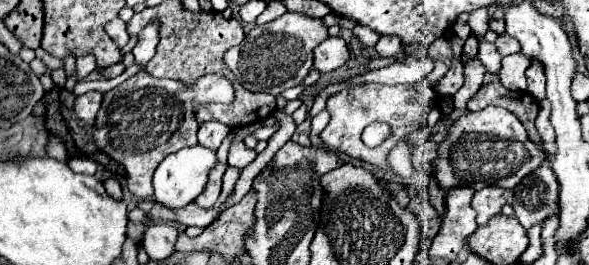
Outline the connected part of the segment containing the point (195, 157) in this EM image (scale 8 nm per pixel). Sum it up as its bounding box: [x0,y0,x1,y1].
[153,145,217,209]

